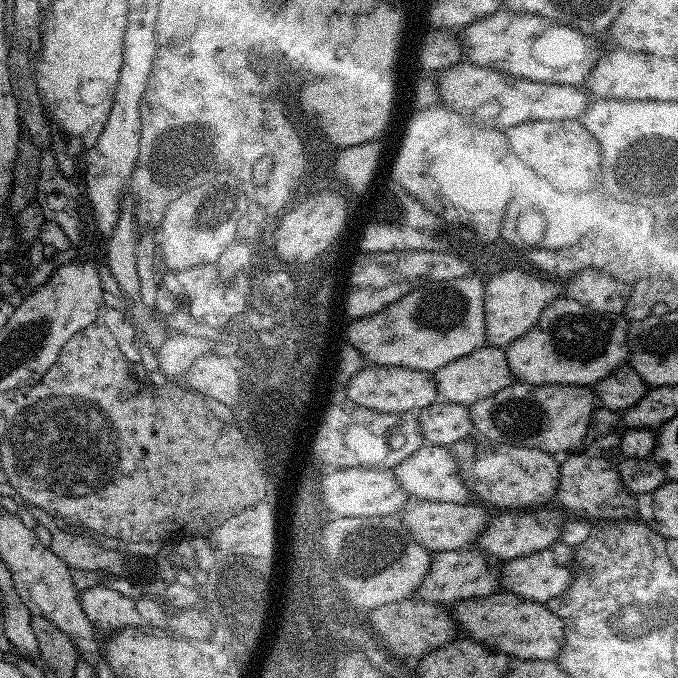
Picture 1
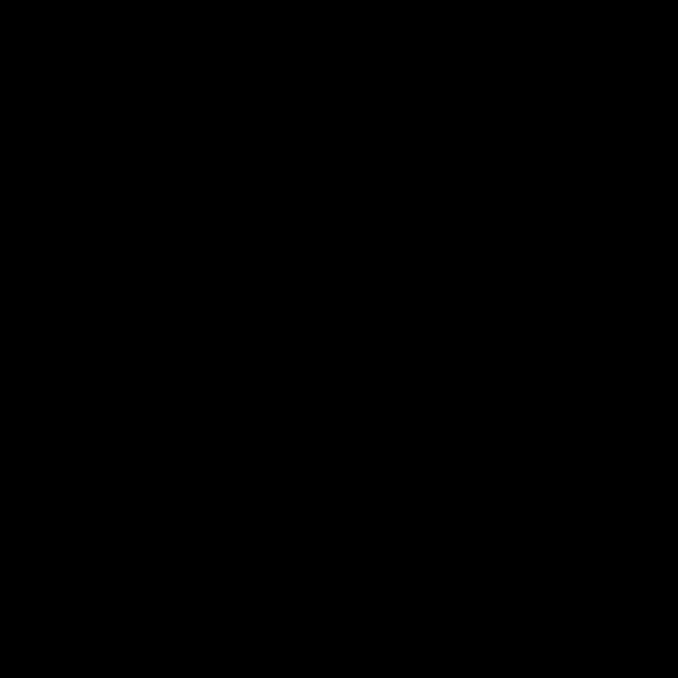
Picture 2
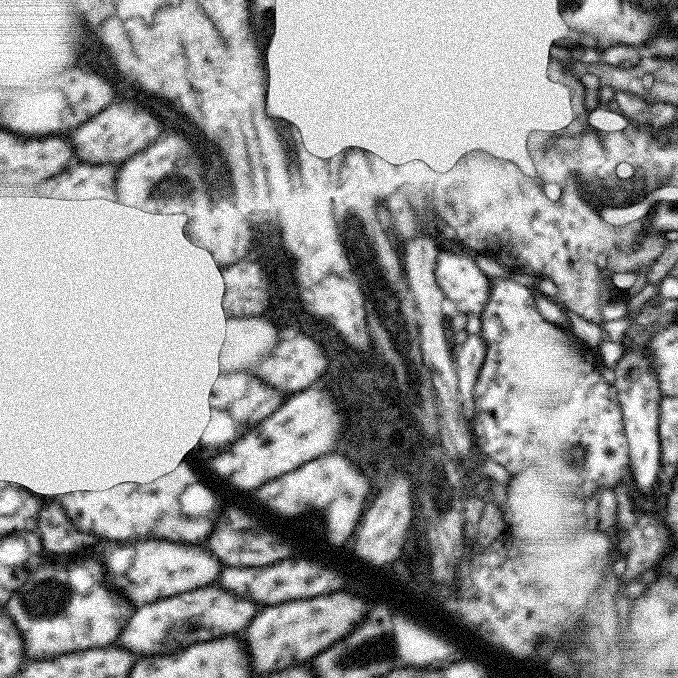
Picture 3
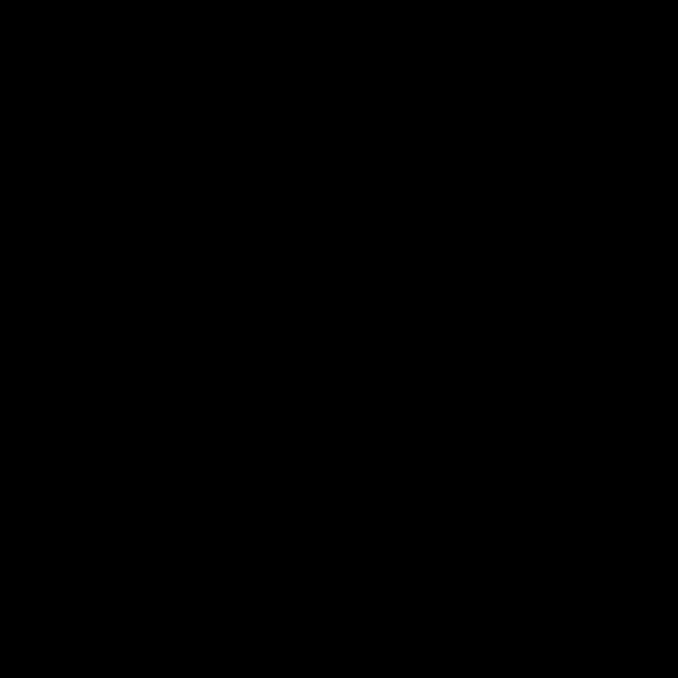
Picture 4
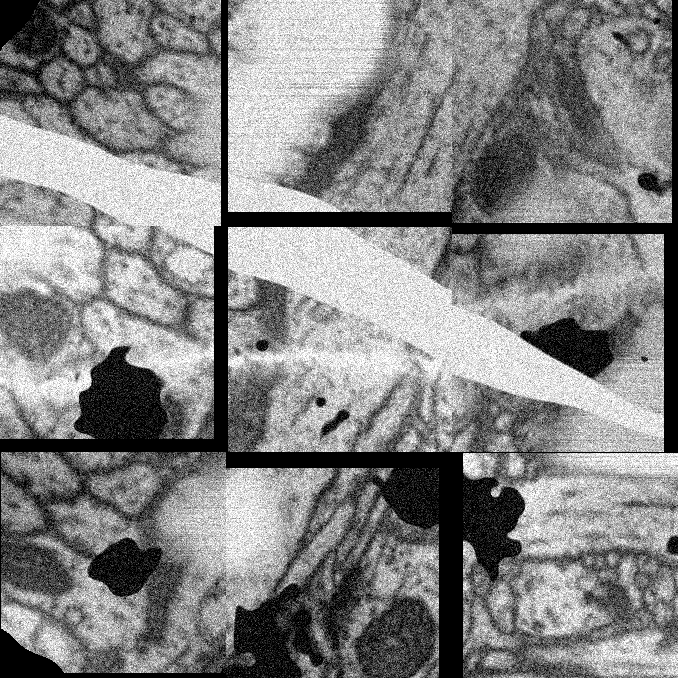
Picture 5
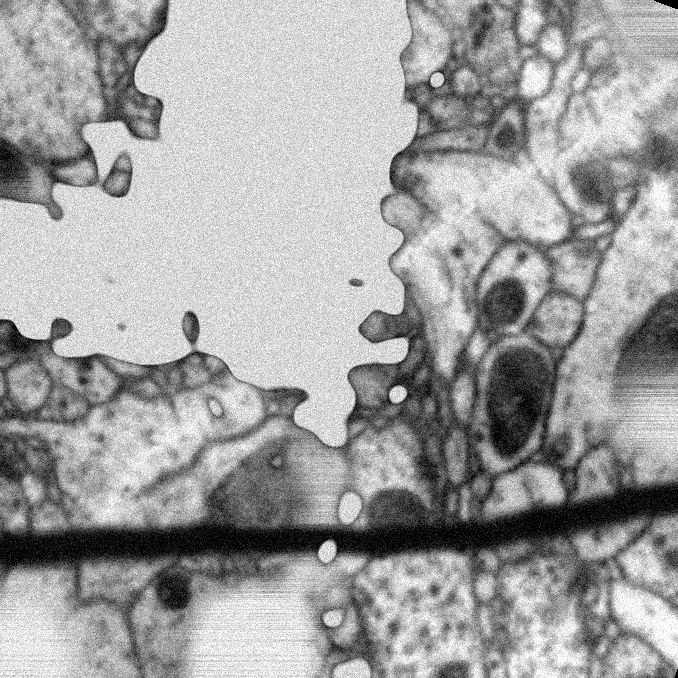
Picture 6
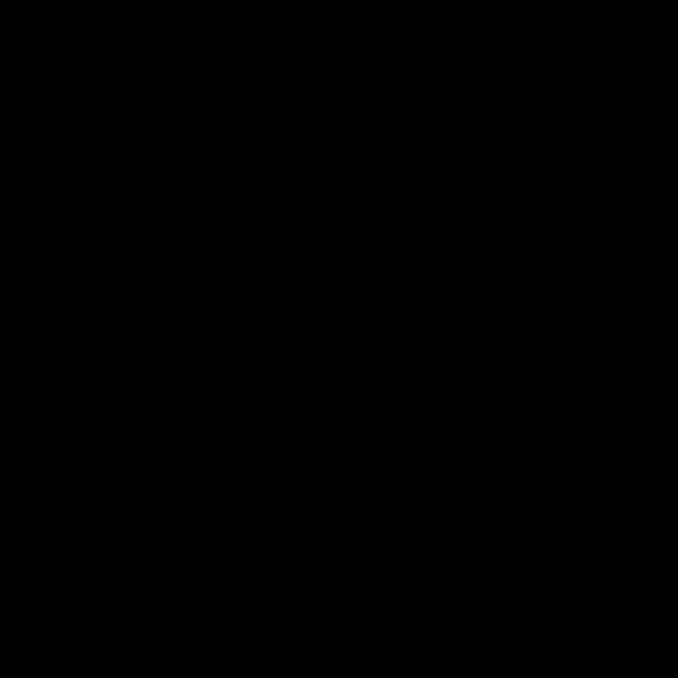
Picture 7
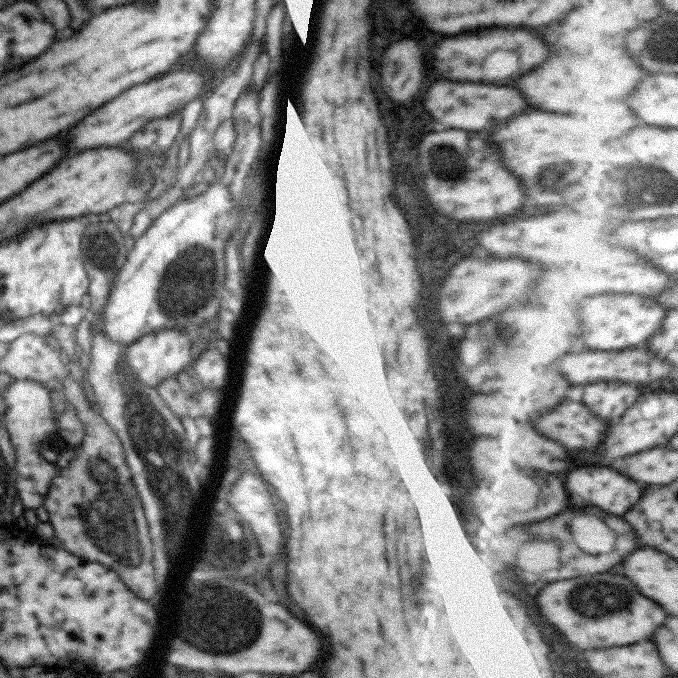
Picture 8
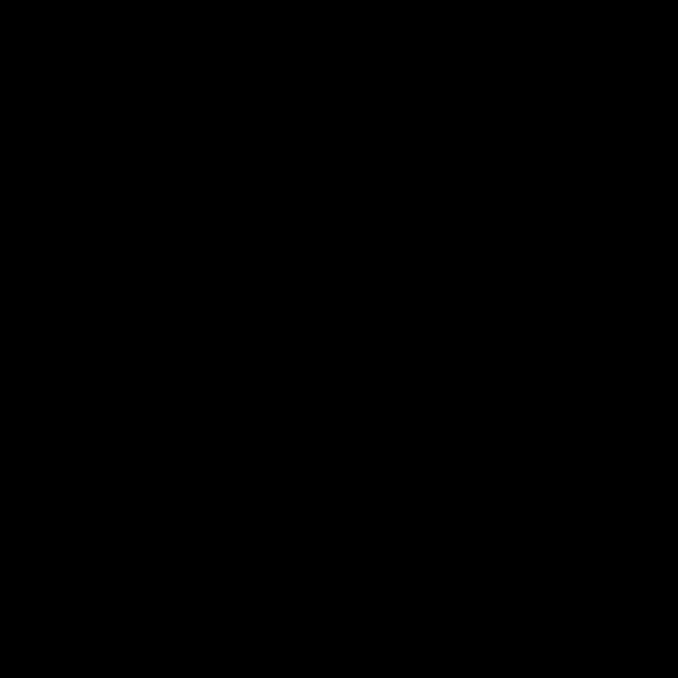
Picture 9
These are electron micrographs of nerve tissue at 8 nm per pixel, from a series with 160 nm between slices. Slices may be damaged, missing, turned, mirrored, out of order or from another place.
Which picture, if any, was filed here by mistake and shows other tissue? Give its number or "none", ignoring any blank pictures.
6

